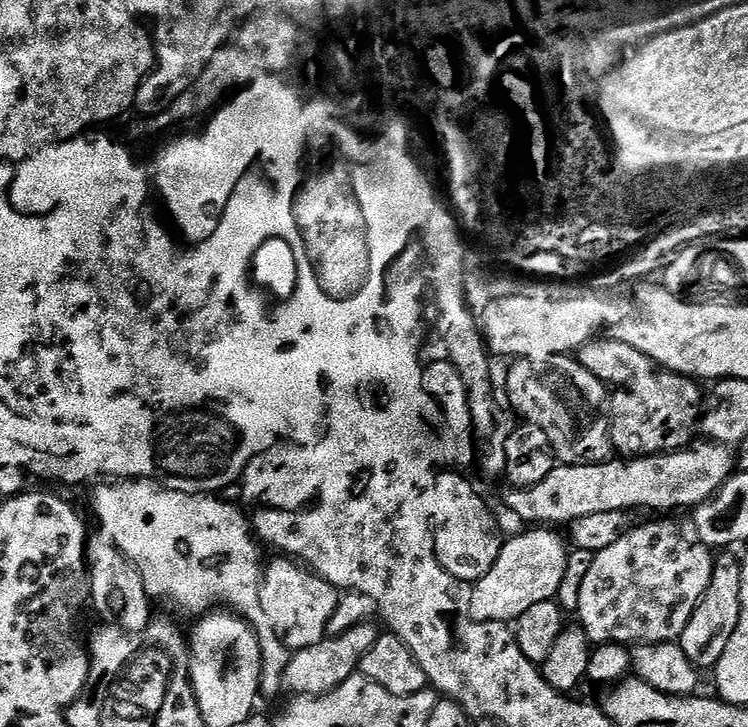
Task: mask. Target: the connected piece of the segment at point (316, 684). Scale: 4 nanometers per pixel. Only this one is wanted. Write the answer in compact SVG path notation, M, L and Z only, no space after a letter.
M365 622L346 630L346 634L328 636L314 646L292 652L284 671L283 687L289 688L296 696L324 696L330 690L342 686L346 678L357 675L362 658L366 658L366 650L374 646L378 635L374 625L375 623Z

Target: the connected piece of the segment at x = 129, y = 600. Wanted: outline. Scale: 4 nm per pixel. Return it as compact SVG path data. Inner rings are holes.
M100 534L95 536L86 544L91 603L94 608L96 604L105 625L115 626L128 634L143 633L154 616L143 580L135 566L111 539Z

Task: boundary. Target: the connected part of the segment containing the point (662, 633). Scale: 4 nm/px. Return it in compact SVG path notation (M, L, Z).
M656 518L653 524L640 524L632 526L612 546L606 547L601 552L595 553L593 564L586 576L582 579L581 588L584 589L584 604L588 604L588 616L592 616L592 624L612 624L612 636L620 636L620 645L639 646L641 644L671 644L679 641L682 630L686 630L686 622L694 614L694 610L700 605L700 600L706 594L712 577L712 565L714 563L713 549L699 542L691 542L679 532L672 524L667 524L667 519Z

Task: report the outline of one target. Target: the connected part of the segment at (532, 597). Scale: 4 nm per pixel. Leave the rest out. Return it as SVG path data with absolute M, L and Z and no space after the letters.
M544 526L524 531L528 532L501 543L498 562L494 562L490 574L475 581L468 604L471 619L477 622L515 622L530 610L530 606L557 599L570 553L565 537Z

